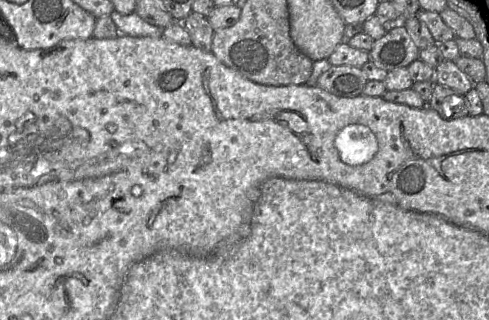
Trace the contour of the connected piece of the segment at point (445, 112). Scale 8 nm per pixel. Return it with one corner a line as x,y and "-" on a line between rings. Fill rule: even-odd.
437,83
434,84
433,93
427,105
444,119
455,119
469,115
465,94

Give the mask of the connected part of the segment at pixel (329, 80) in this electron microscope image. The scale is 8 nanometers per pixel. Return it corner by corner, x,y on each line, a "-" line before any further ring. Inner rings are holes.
331,66
317,81
317,87
339,97
356,97
368,82
361,68
353,66

